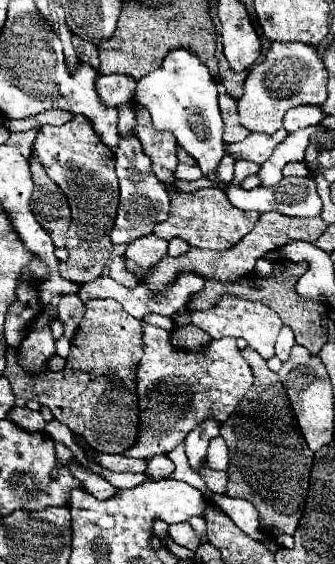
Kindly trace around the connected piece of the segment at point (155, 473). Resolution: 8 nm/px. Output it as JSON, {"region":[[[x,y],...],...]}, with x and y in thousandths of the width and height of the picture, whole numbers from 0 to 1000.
{"region":[[[469,809],[439,816],[445,819],[445,833],[439,844],[451,851],[475,851],[475,848],[504,848],[504,840],[516,837],[516,819],[504,809]]]}

